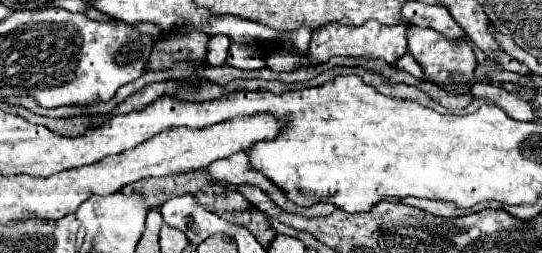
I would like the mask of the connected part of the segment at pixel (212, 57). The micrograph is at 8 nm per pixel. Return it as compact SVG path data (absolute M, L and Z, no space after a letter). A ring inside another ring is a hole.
M211 36L207 42L207 56L205 60L211 66L223 66L225 58L227 58L227 50L229 50L229 38L227 36Z

